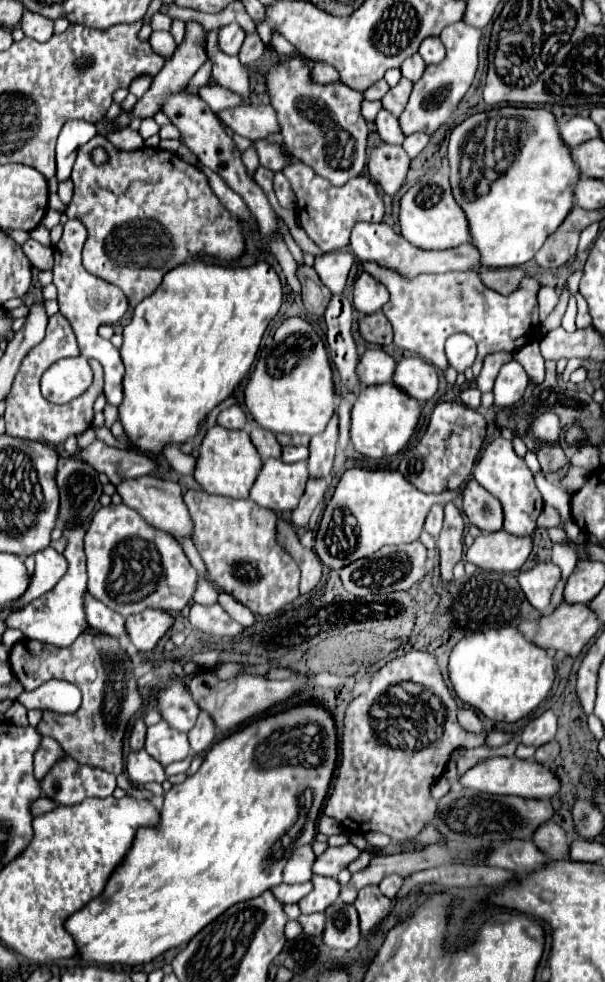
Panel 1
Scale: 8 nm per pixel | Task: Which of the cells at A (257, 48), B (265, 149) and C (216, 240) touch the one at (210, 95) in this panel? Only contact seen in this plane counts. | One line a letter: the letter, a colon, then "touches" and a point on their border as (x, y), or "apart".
A: apart
B: apart
C: apart

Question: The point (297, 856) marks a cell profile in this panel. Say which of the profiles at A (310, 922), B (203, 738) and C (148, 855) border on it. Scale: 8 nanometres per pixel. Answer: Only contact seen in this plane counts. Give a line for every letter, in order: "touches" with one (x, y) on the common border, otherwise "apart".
A: apart
B: apart
C: touches (288, 858)

